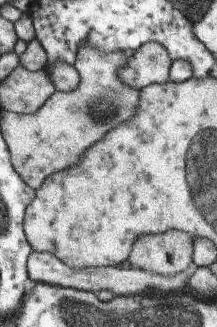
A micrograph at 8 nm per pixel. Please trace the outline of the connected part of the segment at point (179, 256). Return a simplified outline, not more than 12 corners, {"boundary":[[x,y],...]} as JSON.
{"boundary":[[177,229],[141,235],[129,263],[155,275],[191,265],[193,239]]}

